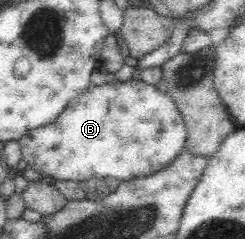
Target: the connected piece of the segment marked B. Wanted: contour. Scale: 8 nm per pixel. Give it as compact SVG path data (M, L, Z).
M131 79L89 85L71 99L57 120L32 129L18 141L32 170L54 180L81 183L95 177L129 181L153 175L183 151L185 138L187 127L175 101L156 85Z

